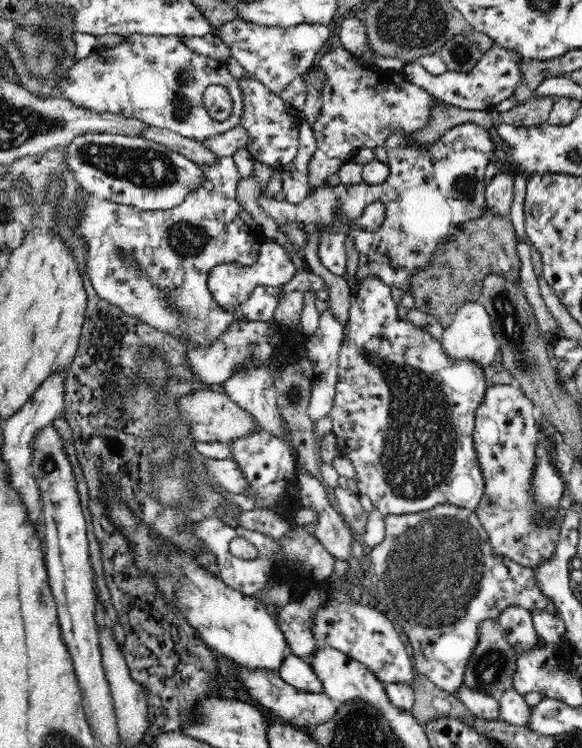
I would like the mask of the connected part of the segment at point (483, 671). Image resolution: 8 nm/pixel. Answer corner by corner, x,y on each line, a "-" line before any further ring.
496,621
480,624
479,644
469,658
463,684
469,689
497,696
503,690
514,688
514,674
517,668
517,653
506,640

